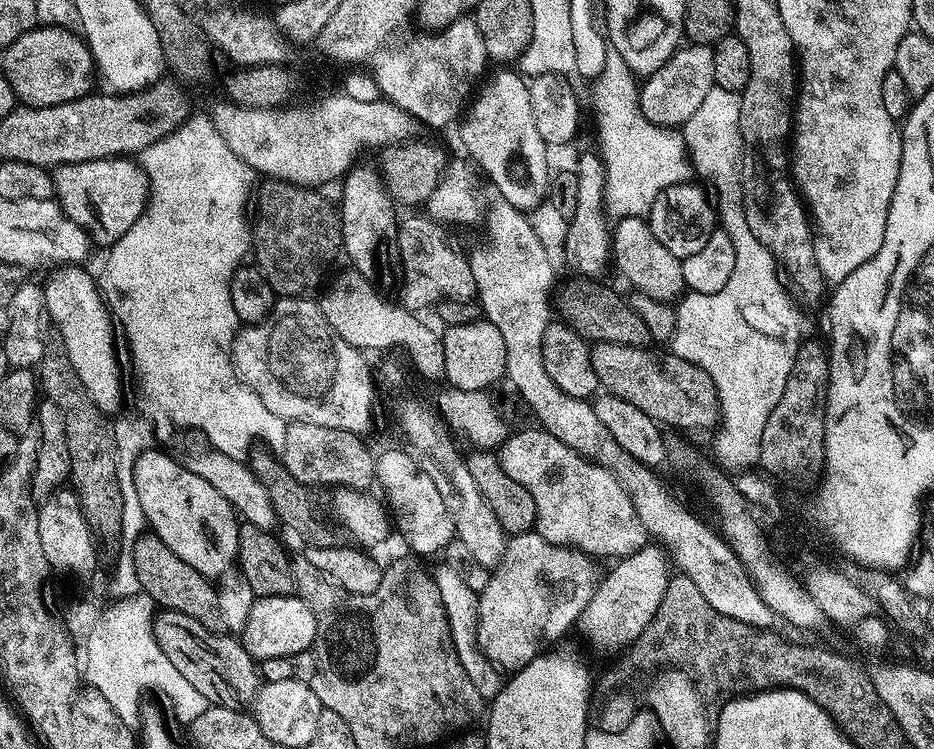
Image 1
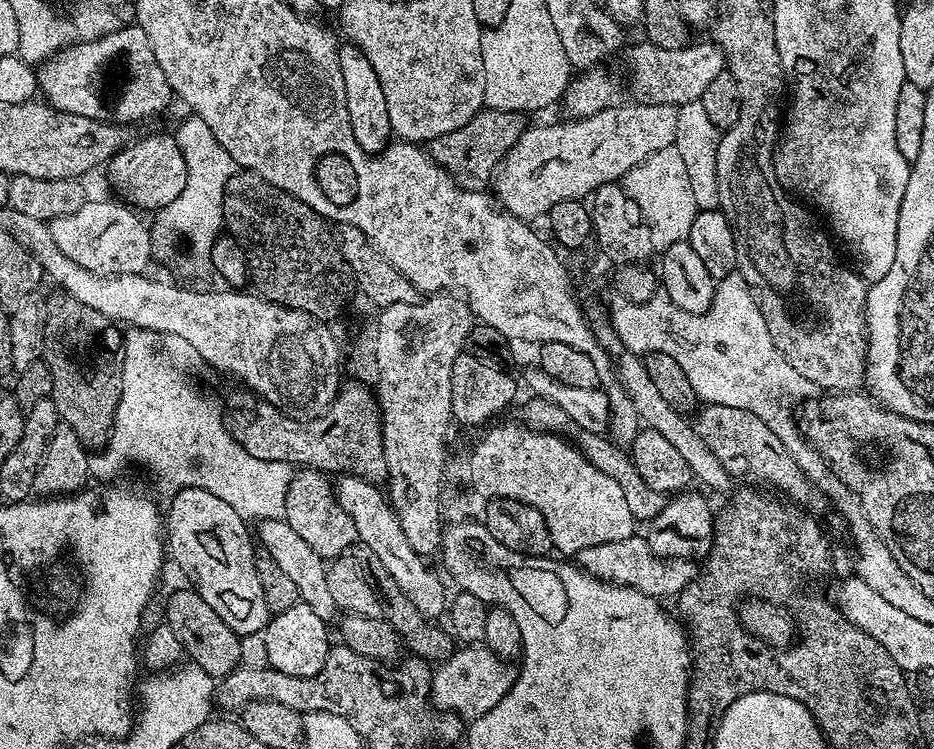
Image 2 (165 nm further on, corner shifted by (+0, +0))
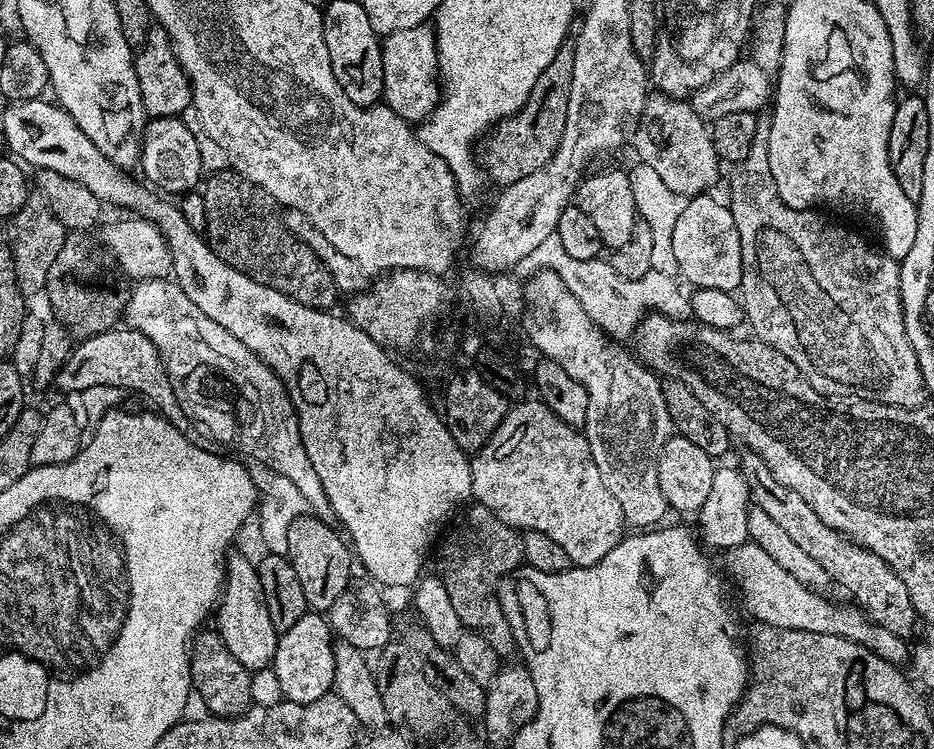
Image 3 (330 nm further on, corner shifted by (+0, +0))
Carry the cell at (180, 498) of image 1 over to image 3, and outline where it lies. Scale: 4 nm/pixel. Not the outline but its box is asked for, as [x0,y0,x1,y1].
[214,555,278,670]

